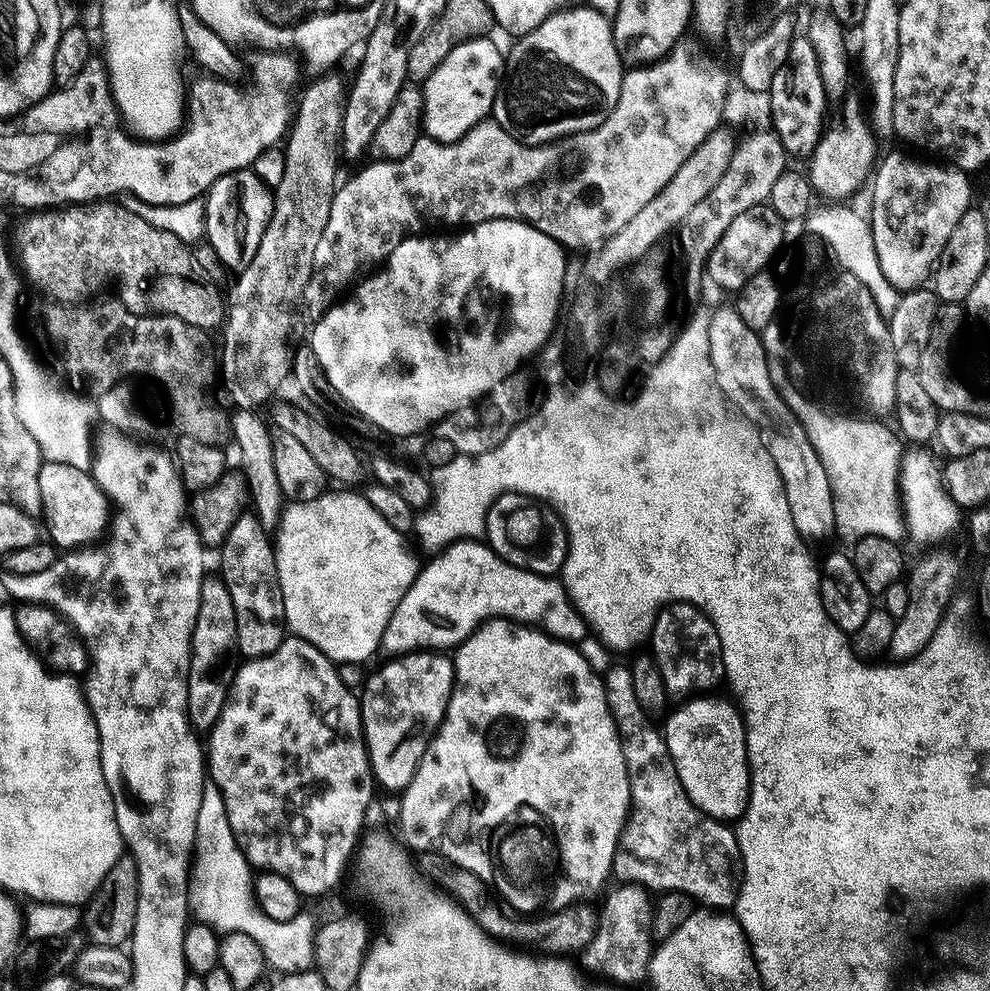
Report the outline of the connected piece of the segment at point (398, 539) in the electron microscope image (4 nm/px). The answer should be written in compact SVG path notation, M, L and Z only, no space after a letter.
M326 490L321 496L310 502L291 502L285 507L284 512L280 515L280 525L274 530L276 583L282 594L282 606L284 607L282 619L291 635L300 636L306 642L310 642L337 665L342 663L363 665L364 660L370 659L375 652L381 651L380 643L382 642L382 634L386 630L386 622L390 622L390 614L394 614L394 606L398 606L398 602L402 602L402 594L406 594L406 590L410 590L422 564L421 561L416 561L415 554L408 549L408 544L404 541L407 540L405 533L394 530L394 526L390 526L390 522L386 522L386 518L382 518L382 514L378 514L378 510L374 510L374 506L370 506L370 502L363 494L359 491L356 492L356 490L340 491L344 492Z

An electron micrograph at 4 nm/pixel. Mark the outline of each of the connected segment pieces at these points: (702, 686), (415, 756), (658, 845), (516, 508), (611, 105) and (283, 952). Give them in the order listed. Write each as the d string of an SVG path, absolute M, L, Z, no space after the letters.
M683 602L664 605L656 613L656 621L650 633L651 640L652 657L656 659L662 674L664 688L670 694L704 694L715 689L712 687L719 680L725 679L722 642L718 638L718 630L714 630L710 618L701 608Z
M421 650L397 655L389 664L384 664L376 673L364 680L358 692L360 701L360 726L364 732L364 746L368 752L368 765L377 785L388 792L399 793L414 778L414 770L428 749L436 729L444 721L448 700L452 697L452 660L436 650Z
M613 666L603 673L602 679L606 690L606 702L616 723L622 754L626 758L632 795L628 821L624 824L620 846L614 854L612 876L621 885L639 885L652 894L679 892L681 888L688 888L685 895L696 892L692 900L697 905L704 900L720 900L720 910L731 909L740 893L742 875L735 831L725 821L715 820L713 816L707 816L705 812L698 810L698 806L690 802L686 790L682 790L682 782L678 782L678 770L674 770L674 762L670 758L670 750L666 750L661 729L657 725L656 728L652 725L653 717L644 711L642 702L638 702L638 697L634 694L634 682L630 678L628 667Z
M521 492L502 493L490 506L488 517L484 523L486 543L502 559L514 566L537 572L543 576L556 576L560 567L564 565L564 559L568 553L568 531L564 528L564 521L559 518L553 519L552 525L544 524L543 510L545 511L537 501L530 496L524 496Z
M569 6L561 11L556 12L546 22L542 22L534 30L530 30L525 36L519 37L512 49L507 49L506 59L504 61L504 71L500 81L500 89L494 98L491 119L496 120L516 140L524 144L549 144L551 140L560 140L563 136L572 136L576 132L585 132L591 128L597 128L603 120L618 106L618 98L622 90L622 82L626 71L625 65L620 58L620 50L616 46L616 38L612 33L612 22L609 17L600 13L599 10L591 6L585 8L575 8Z
M211 782L205 783L204 786L196 833L200 841L196 854L196 857L199 857L197 860L195 857L194 860L194 883L188 893L191 915L199 923L209 924L211 928L215 928L217 933L237 932L238 934L246 934L249 938L254 938L254 942L258 942L258 946L262 946L265 965L269 969L277 968L277 973L304 972L311 969L316 959L318 923L316 924L315 918L307 910L297 912L296 916L289 920L275 920L256 907L252 894L253 869L234 838L234 830L230 830L230 822L226 818L226 806L222 802L222 794L218 790L218 786Z

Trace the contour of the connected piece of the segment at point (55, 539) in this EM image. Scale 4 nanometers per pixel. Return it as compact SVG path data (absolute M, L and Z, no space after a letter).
M44 462L38 474L37 490L47 539L57 549L80 550L95 545L109 531L110 501L96 484L91 471L83 472L78 466L62 466L62 462Z

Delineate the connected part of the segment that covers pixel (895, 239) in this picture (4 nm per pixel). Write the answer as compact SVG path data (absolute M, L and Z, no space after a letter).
M892 152L875 165L874 175L870 180L870 223L874 234L874 250L878 254L878 266L882 266L882 274L886 274L888 281L898 290L919 288L931 277L936 267L936 259L946 246L946 238L950 238L954 226L958 226L962 214L966 214L966 210L973 203L972 184L968 181L971 179L963 168L949 166L944 162L933 162L928 158L920 159L924 160L915 160L912 156Z

